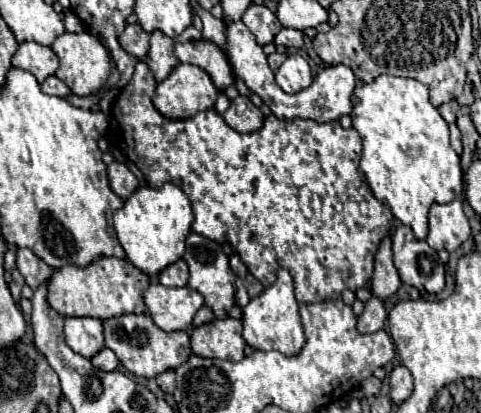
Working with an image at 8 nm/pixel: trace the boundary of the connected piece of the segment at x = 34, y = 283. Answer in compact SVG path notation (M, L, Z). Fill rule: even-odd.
M18 248L16 250L16 268L20 270L26 284L32 290L36 290L54 272L54 268L50 268L40 256L34 256L34 252L30 252L30 248Z

